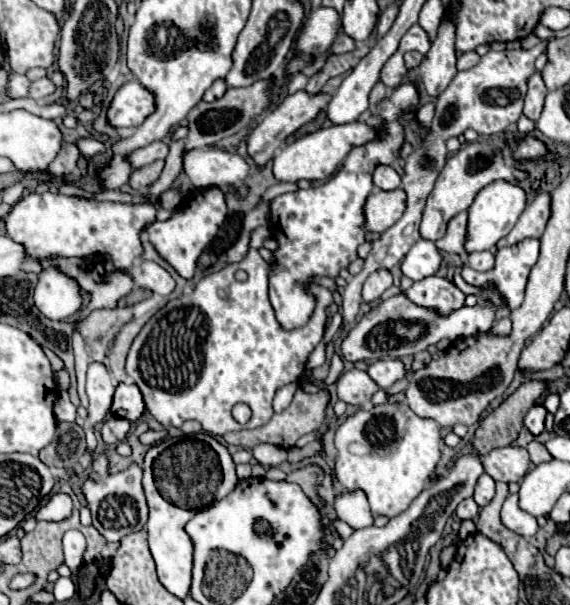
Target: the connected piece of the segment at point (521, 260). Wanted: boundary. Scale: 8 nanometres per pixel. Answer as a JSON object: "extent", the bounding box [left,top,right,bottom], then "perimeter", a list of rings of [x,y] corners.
{"extent":[463,240,539,310],"perimeter":[[[523,240],[515,246],[499,248],[495,254],[495,266],[487,272],[475,272],[473,268],[463,266],[463,278],[477,288],[487,288],[489,282],[499,286],[499,292],[507,298],[511,310],[519,308],[523,302],[525,284],[531,268],[539,256],[539,240]]]}

